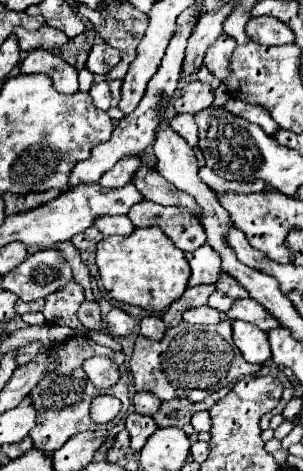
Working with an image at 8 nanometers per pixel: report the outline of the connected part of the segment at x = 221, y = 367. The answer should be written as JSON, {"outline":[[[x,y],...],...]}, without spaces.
{"outline":[[[222,321],[218,325],[180,325],[166,329],[162,341],[136,339],[134,353],[130,357],[130,373],[138,391],[152,391],[160,401],[184,397],[190,401],[204,401],[214,391],[238,381],[240,377],[254,375],[262,367],[248,363],[232,339],[232,323]]]}

